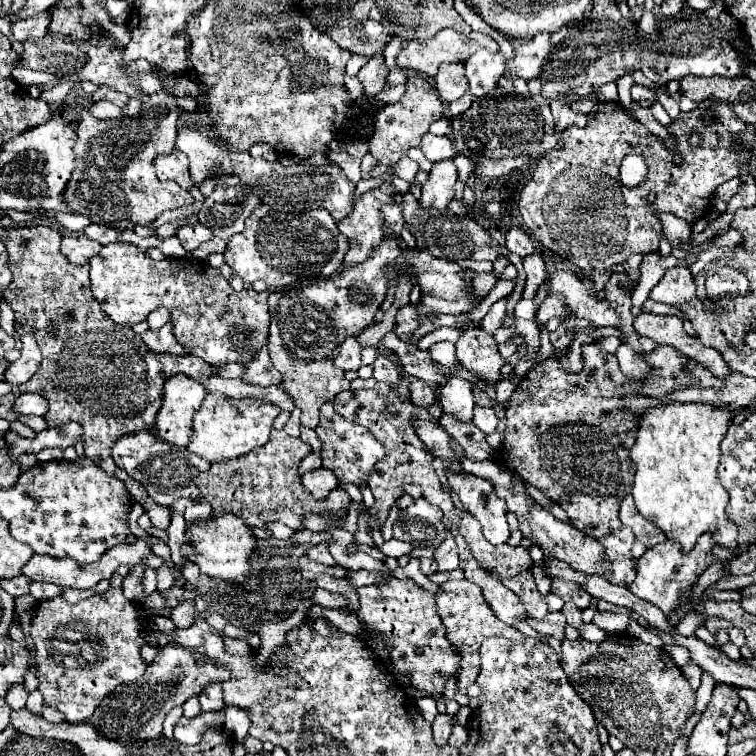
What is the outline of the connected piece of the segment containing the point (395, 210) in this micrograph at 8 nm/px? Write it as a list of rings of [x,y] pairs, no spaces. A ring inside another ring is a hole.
[[[386,205],[382,211],[384,211],[384,225],[390,227],[396,235],[400,235],[402,227],[406,225],[402,217],[402,205]]]

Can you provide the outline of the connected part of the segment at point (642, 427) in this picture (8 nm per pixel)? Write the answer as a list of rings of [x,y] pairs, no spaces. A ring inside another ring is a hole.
[[[670,401],[638,415],[636,441],[630,449],[630,461],[636,469],[632,497],[638,511],[660,527],[668,539],[678,541],[684,553],[694,547],[704,531],[716,533],[716,543],[722,547],[714,547],[714,555],[722,561],[732,559],[730,549],[738,539],[734,523],[724,513],[728,493],[718,481],[720,441],[726,437],[730,421],[732,411],[726,411],[726,407]]]

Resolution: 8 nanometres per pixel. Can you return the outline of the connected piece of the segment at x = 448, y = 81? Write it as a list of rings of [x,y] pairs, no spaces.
[[[442,63],[442,67],[438,67],[438,75],[434,79],[434,89],[444,103],[452,103],[452,101],[460,99],[468,89],[464,65],[462,63]]]

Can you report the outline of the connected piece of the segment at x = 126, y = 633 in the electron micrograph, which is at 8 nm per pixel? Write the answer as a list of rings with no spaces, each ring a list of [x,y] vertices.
[[[108,589],[106,593],[92,595],[76,605],[66,603],[62,597],[40,601],[32,619],[30,637],[36,647],[38,663],[38,689],[44,695],[44,703],[56,707],[64,713],[68,723],[78,723],[88,719],[100,701],[122,683],[136,681],[146,671],[146,661],[140,657],[140,647],[144,645],[144,627],[148,619],[142,617],[142,609],[122,595],[122,589]]]

